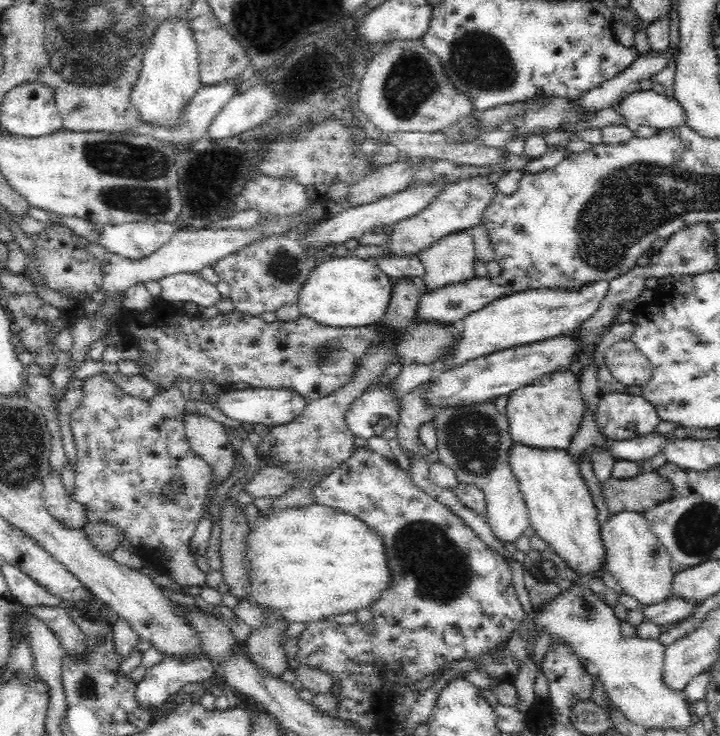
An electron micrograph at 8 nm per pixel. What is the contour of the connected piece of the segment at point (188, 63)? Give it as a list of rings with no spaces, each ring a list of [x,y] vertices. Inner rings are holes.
[[[166,16],[159,20],[142,55],[141,74],[132,87],[131,103],[142,119],[154,123],[175,123],[179,110],[200,85],[198,45],[189,19]]]

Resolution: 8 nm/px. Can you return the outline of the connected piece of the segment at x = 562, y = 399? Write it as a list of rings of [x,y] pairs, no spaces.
[[[570,368],[556,369],[539,376],[508,395],[505,416],[512,441],[533,448],[568,450],[568,444],[584,418],[584,405],[579,379]]]

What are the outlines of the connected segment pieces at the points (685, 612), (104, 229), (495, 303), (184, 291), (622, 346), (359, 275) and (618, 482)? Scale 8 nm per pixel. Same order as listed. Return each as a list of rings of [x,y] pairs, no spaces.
[[[670,596],[670,600],[660,604],[652,604],[642,608],[642,618],[646,624],[663,626],[668,623],[678,622],[693,614],[695,603]]]
[[[124,222],[97,225],[96,242],[114,254],[138,260],[156,252],[176,231],[168,222]]]
[[[595,280],[572,288],[540,287],[496,297],[480,310],[468,313],[463,318],[460,323],[462,342],[456,346],[452,356],[434,368],[436,371],[449,369],[499,350],[536,344],[558,336],[571,336],[596,312],[608,289],[609,280]]]
[[[174,273],[159,278],[161,296],[164,301],[194,302],[208,308],[222,300],[216,285],[209,282],[200,273]]]
[[[619,340],[605,352],[605,361],[610,369],[611,376],[628,386],[646,384],[653,375],[652,365],[647,356],[644,356],[635,342]]]
[[[332,256],[308,273],[297,294],[301,316],[324,326],[340,328],[368,326],[378,322],[385,314],[393,285],[370,259],[354,256]]]
[[[656,470],[630,479],[612,478],[601,485],[601,490],[610,516],[626,511],[643,514],[648,508],[677,498],[675,485]]]

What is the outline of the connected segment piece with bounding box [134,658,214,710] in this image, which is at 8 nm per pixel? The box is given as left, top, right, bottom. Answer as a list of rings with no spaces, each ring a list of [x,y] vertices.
[[[164,658],[160,663],[146,669],[143,680],[135,686],[136,696],[134,696],[134,699],[136,700],[134,700],[134,703],[142,710],[163,709],[164,705],[171,701],[188,682],[210,680],[214,674],[213,665],[211,660],[205,660],[205,658],[194,658],[194,660],[184,660],[184,662]]]

